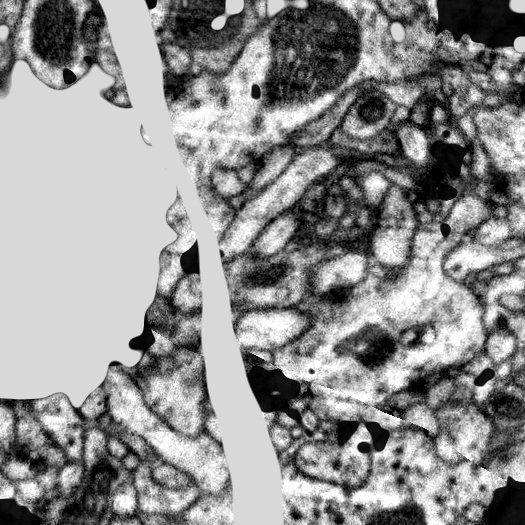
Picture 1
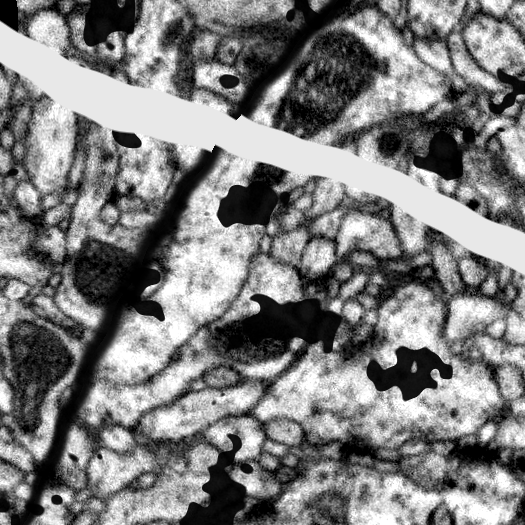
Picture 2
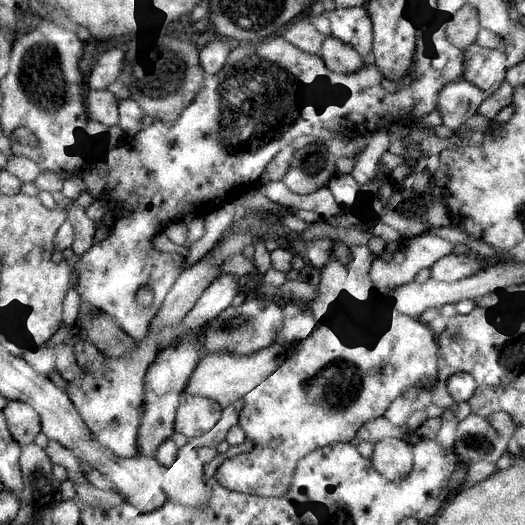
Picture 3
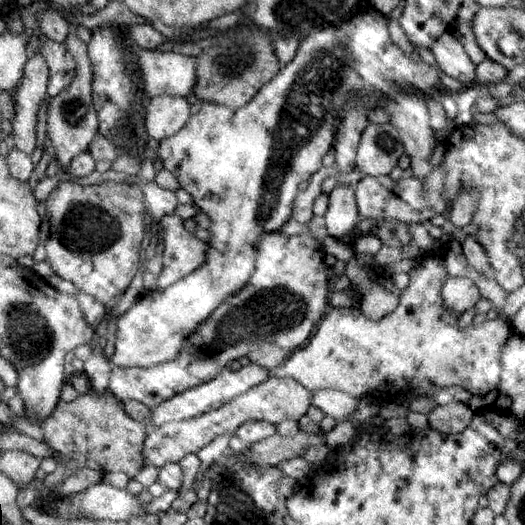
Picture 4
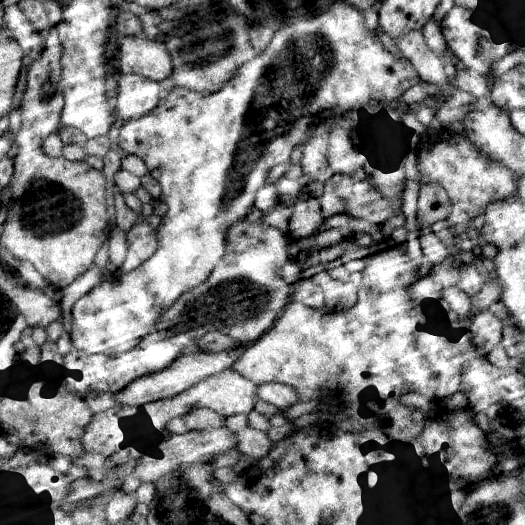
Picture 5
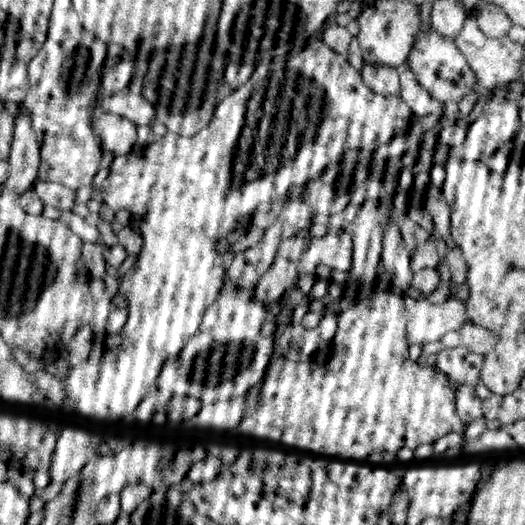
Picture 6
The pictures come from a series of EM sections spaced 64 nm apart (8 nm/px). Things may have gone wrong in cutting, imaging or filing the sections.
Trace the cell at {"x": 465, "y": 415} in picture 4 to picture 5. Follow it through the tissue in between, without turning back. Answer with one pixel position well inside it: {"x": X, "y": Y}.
{"x": 405, "y": 424}

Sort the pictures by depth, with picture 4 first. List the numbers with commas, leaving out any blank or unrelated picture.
4, 5, 2, 6, 1, 3

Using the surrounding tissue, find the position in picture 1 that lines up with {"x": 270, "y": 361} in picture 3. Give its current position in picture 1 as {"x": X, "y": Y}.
{"x": 320, "y": 307}

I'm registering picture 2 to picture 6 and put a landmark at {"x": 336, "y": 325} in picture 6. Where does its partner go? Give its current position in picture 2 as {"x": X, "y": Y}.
{"x": 377, "y": 314}

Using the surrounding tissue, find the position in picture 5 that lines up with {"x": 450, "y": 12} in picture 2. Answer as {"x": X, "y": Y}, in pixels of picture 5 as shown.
{"x": 426, "y": 0}

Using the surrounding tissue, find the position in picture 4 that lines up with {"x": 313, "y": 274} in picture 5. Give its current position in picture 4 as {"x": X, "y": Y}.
{"x": 353, "y": 277}

